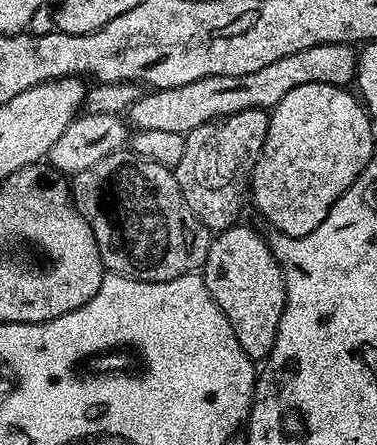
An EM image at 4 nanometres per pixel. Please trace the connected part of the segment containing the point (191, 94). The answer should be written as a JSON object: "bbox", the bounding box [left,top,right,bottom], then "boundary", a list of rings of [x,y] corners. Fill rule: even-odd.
{"bbox":[126,43,357,136],"boundary":[[[323,43],[290,53],[290,57],[281,57],[279,61],[258,69],[258,73],[202,77],[198,81],[190,81],[190,85],[149,90],[128,108],[126,119],[131,126],[133,123],[136,131],[159,129],[185,136],[198,129],[198,125],[211,123],[242,109],[274,108],[286,93],[290,93],[290,89],[298,89],[298,85],[332,83],[335,87],[347,88],[356,78],[357,58],[357,52],[349,44]]]}

